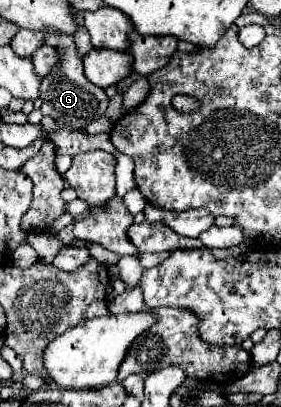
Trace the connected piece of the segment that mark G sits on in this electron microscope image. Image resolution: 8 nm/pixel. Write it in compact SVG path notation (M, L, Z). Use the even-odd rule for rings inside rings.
M46 34L44 44L58 52L56 66L42 78L40 84L40 98L42 98L42 114L52 116L60 126L84 130L92 120L104 116L110 98L106 92L92 82L86 80L82 72L82 60L78 58L78 46L72 34Z

